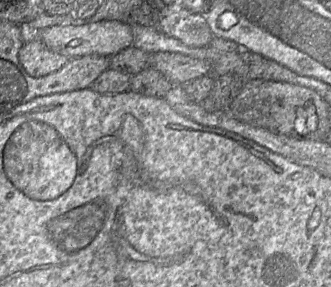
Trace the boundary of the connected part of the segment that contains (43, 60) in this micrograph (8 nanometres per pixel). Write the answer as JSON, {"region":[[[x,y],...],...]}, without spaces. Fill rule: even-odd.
{"region":[[[40,39],[28,41],[19,51],[19,60],[26,72],[40,78],[62,69],[70,59],[51,51]]]}

